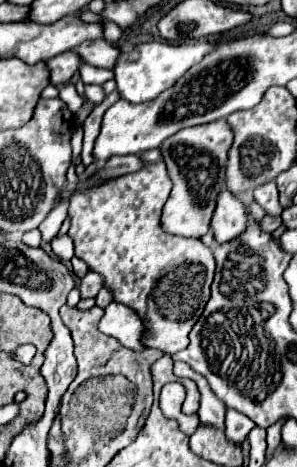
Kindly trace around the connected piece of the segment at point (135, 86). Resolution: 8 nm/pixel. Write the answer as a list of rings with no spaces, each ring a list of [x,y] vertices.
[[[196,41],[190,45],[172,45],[172,43],[142,43],[134,47],[130,53],[122,53],[120,59],[116,61],[114,71],[114,81],[116,89],[120,93],[120,99],[128,103],[144,103],[156,99],[162,91],[172,87],[192,65],[200,63],[204,55],[212,53],[216,49],[216,43],[208,41]]]

